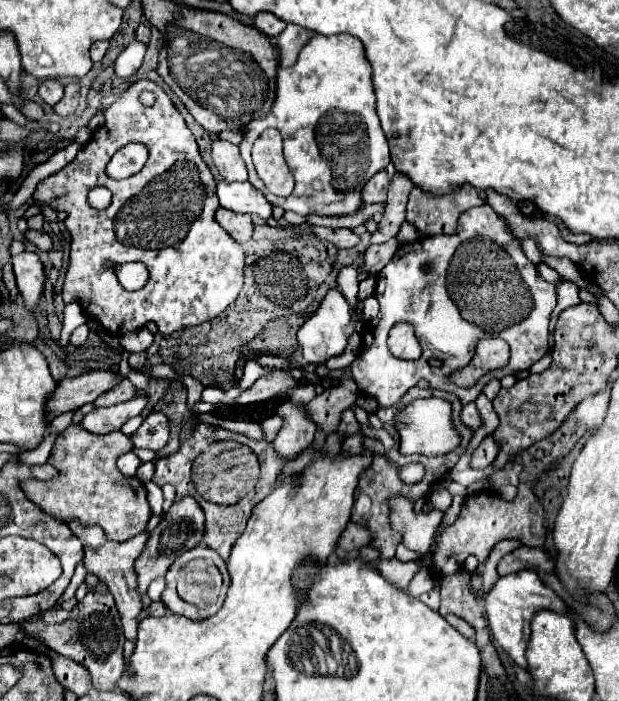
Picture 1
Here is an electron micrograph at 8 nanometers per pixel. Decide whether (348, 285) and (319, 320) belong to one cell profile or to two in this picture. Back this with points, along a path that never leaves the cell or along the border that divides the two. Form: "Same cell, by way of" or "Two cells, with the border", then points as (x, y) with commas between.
Two cells, with the border (337, 287), (339, 287), (339, 290), (345, 295), (345, 298), (350, 302), (353, 312)

